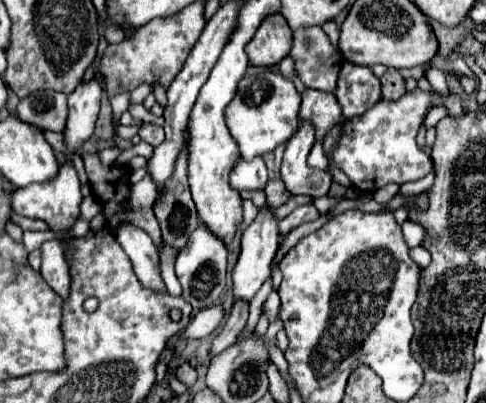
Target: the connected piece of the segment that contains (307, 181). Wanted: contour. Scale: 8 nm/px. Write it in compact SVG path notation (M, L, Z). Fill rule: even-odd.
M302 123L296 135L288 141L284 151L280 172L286 189L292 195L324 197L328 195L332 177L328 171L308 167L308 155L316 141L312 125Z

